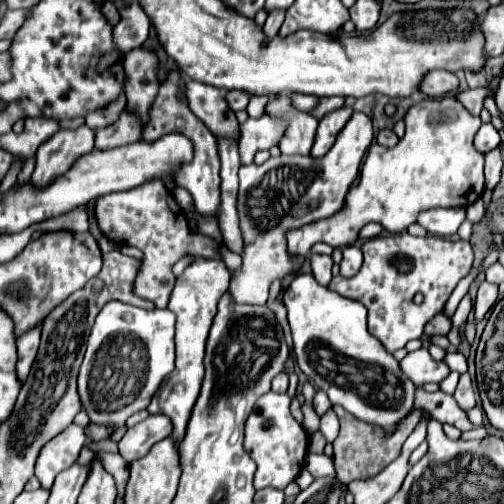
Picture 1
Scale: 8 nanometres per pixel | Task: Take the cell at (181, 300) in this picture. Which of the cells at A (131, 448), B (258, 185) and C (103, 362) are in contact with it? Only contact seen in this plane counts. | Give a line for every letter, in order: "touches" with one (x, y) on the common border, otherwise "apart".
A: touches (168, 418)
B: touches (229, 282)
C: touches (175, 355)

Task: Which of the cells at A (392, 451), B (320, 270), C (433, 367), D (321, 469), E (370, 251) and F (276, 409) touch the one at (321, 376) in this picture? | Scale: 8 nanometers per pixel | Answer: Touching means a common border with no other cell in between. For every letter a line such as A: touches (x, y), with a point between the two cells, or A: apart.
A: touches (370, 423)
B: touches (318, 280)
C: touches (406, 375)
D: apart
E: touches (366, 316)
F: apart

